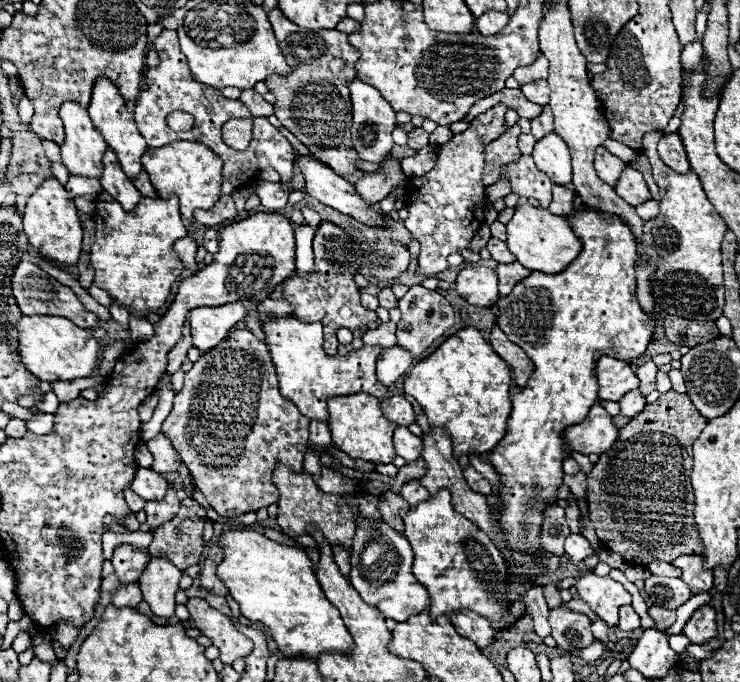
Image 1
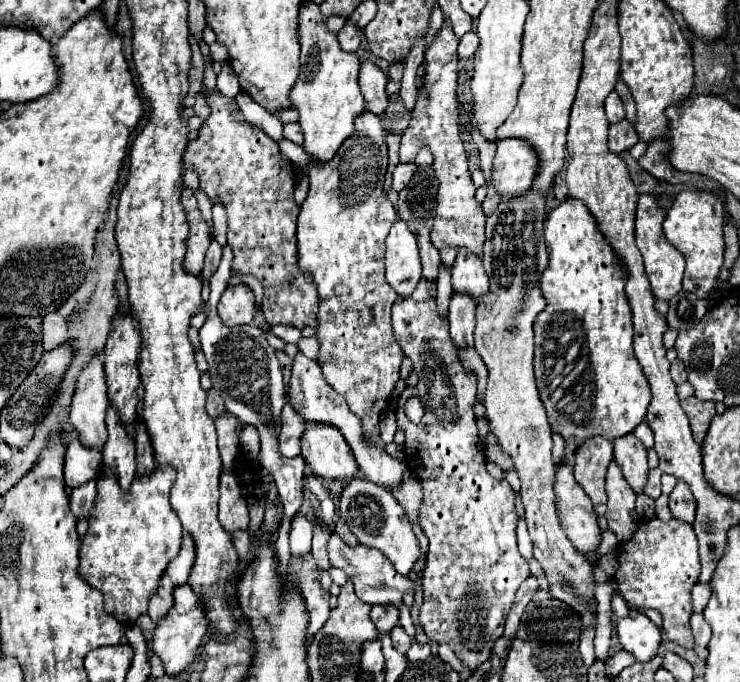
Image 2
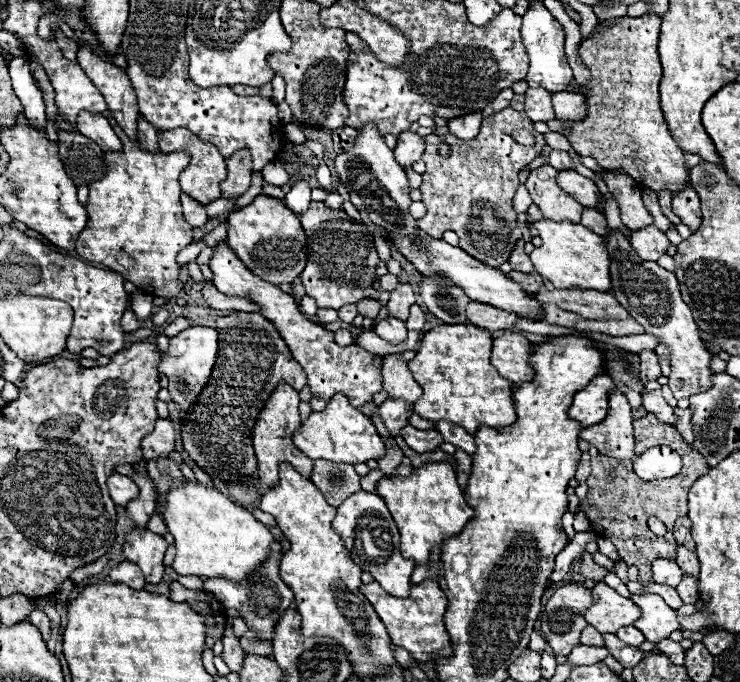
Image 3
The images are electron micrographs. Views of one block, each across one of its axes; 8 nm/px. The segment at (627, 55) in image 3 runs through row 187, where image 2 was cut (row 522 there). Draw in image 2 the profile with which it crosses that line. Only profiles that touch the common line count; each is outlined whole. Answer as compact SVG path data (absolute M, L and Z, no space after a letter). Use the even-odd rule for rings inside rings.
M660 518L646 520L638 526L634 538L624 542L618 548L618 572L616 572L616 586L620 596L642 610L658 610L664 618L664 634L668 640L684 646L694 648L694 638L690 632L690 592L700 574L700 558L698 558L698 542L690 524L672 518L670 522L662 522Z

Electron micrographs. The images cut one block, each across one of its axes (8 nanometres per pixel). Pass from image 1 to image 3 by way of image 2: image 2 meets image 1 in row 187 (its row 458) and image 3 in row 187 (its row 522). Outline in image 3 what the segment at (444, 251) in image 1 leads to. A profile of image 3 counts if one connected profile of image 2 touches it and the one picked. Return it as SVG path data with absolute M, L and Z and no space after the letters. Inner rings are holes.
M504 108L488 118L484 118L480 134L474 140L460 140L454 134L430 134L424 136L426 152L422 160L426 162L426 172L422 174L420 192L428 214L418 220L418 228L432 236L442 238L444 232L452 230L460 236L460 248L480 262L498 268L508 262L516 242L522 238L522 230L516 226L516 212L512 208L514 192L518 188L518 172L528 166L536 156L542 154L546 146L544 134L538 134L532 126L534 122L514 108ZM526 128L534 134L534 146L522 146L512 140L512 130ZM446 140L452 148L450 156L438 156L438 142Z

